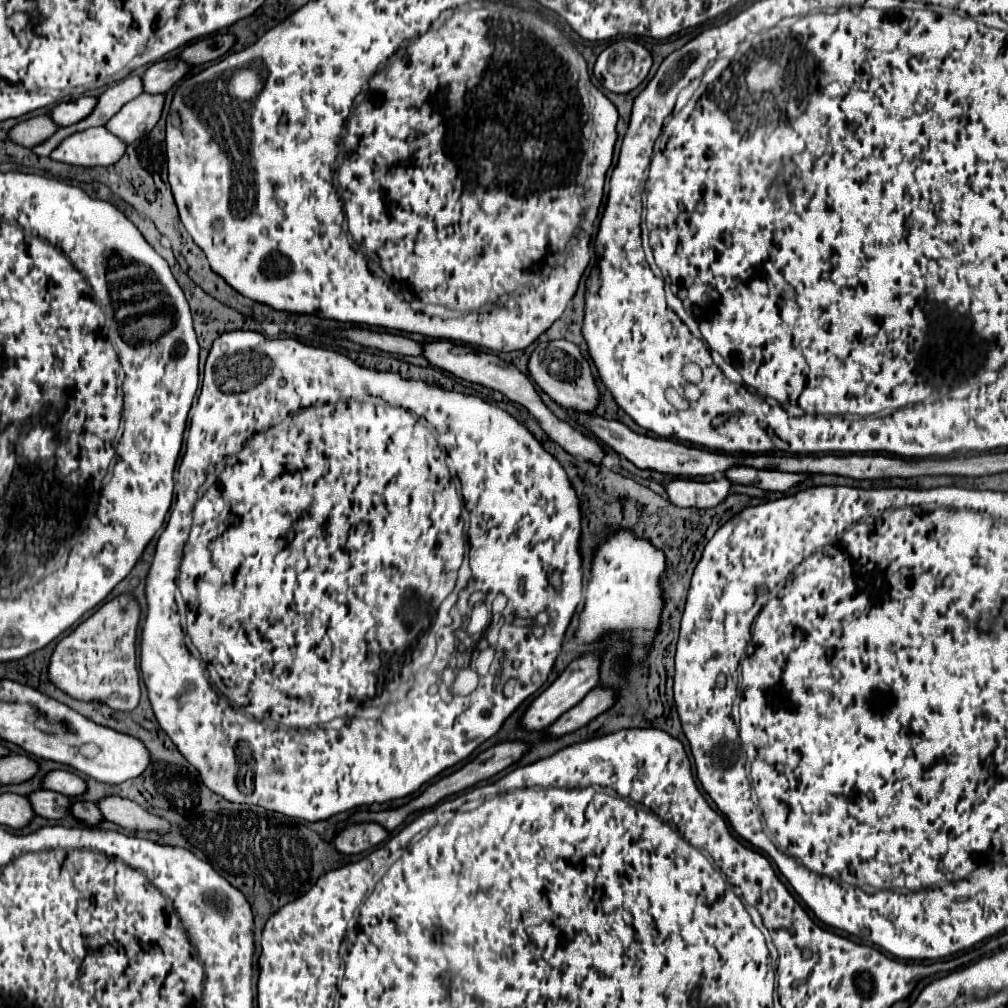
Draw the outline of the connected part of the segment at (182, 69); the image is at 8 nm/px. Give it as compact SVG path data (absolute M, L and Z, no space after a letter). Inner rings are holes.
M178 56L158 60L144 72L142 88L146 94L166 94L186 72L188 64L184 64Z

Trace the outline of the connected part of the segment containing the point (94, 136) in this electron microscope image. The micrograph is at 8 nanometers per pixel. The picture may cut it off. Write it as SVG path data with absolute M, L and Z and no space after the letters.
M98 126L64 138L50 158L74 166L110 166L120 160L124 150L126 144L120 138Z

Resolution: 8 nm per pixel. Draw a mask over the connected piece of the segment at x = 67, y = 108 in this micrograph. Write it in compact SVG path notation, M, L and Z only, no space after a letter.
M76 98L70 102L60 102L50 110L48 116L52 116L54 124L58 126L70 126L86 118L92 112L94 104L96 104L96 98Z

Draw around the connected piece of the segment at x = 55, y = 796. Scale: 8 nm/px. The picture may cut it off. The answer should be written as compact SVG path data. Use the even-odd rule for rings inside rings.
M34 790L26 798L30 800L30 806L34 808L34 812L48 820L60 820L68 816L68 808L72 804L66 796L50 790Z

